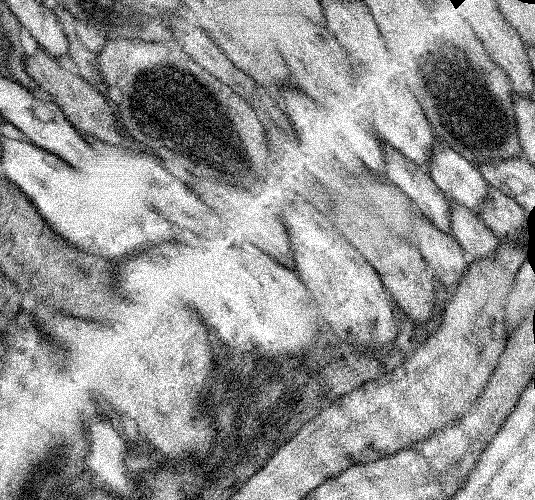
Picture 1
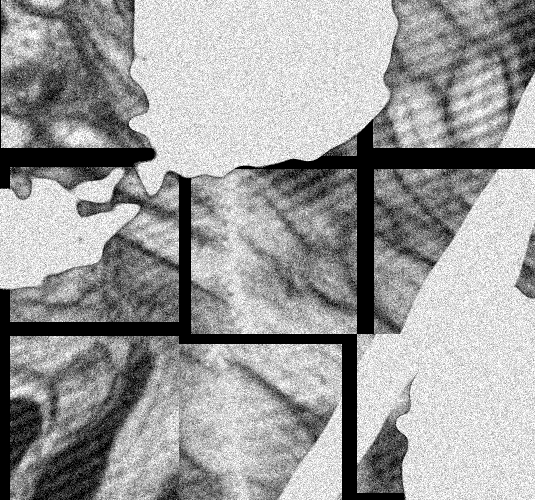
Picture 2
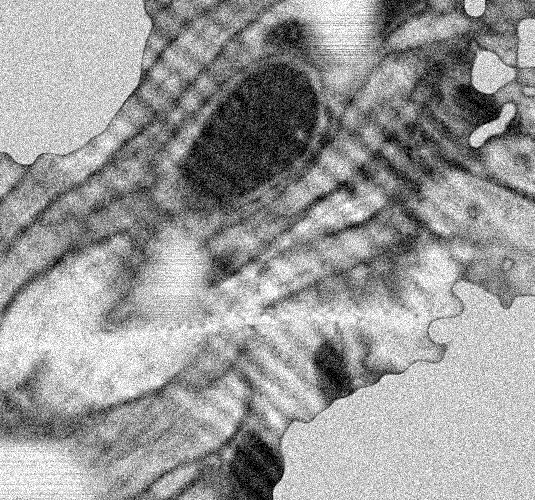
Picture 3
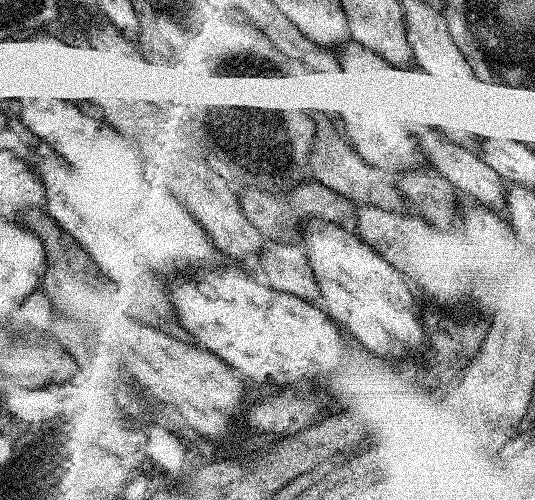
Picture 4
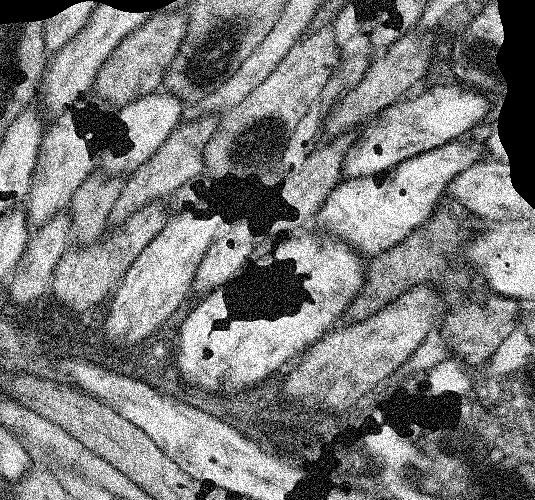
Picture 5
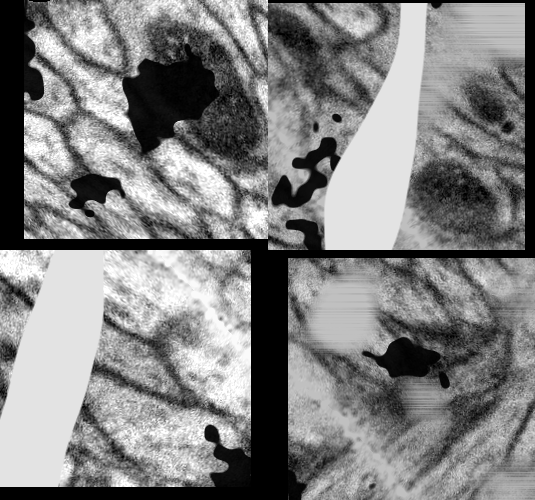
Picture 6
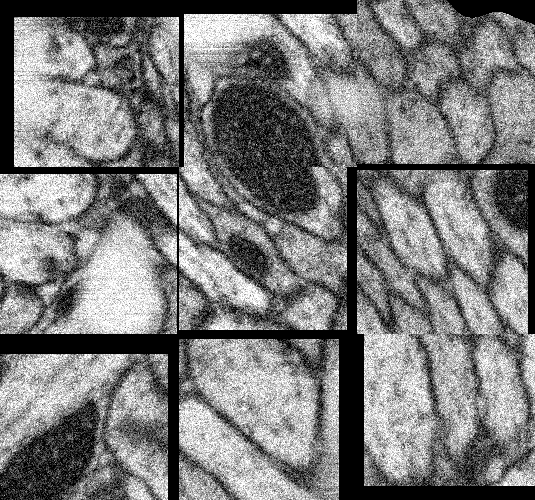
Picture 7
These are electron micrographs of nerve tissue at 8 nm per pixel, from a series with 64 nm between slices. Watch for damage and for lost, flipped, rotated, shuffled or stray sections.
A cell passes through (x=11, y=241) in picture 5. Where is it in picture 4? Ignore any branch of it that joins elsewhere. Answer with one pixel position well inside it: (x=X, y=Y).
(x=528, y=215)

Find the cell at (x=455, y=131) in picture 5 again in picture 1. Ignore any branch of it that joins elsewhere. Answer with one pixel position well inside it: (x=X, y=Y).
(x=39, y=118)

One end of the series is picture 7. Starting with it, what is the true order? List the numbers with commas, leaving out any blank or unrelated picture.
7, 3, 2, 1, 4, 6, 5

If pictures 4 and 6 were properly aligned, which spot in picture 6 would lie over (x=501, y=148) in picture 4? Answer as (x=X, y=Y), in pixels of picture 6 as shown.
(x=200, y=179)

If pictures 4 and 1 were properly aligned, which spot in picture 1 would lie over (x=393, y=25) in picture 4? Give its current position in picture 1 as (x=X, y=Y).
(x=332, y=70)

